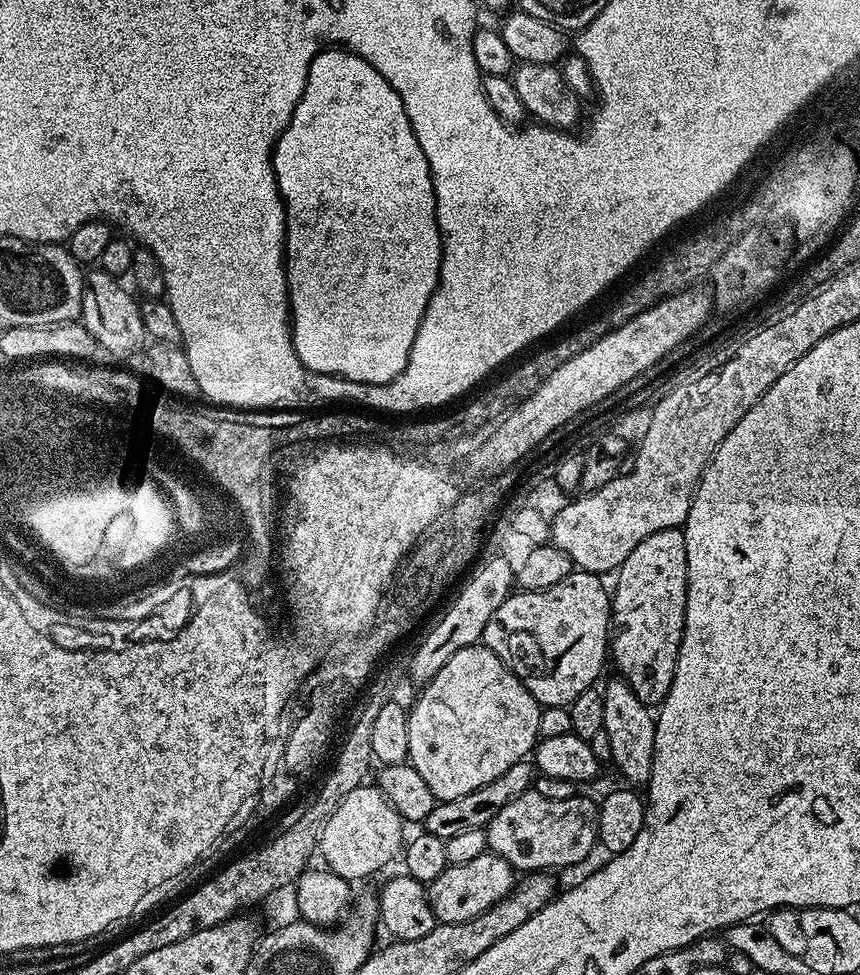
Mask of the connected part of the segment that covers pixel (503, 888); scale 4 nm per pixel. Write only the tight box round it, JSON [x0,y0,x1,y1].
[427,850,518,924]

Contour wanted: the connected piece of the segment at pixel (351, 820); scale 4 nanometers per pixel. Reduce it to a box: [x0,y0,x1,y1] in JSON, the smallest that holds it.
[318,787,406,882]

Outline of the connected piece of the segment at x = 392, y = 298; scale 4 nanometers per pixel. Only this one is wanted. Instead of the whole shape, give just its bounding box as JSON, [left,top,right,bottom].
[272,46,443,384]

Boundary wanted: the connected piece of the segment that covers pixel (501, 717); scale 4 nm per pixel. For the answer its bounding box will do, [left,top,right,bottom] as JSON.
[407,643,542,801]

